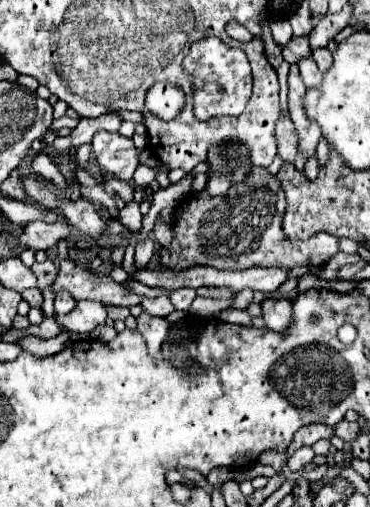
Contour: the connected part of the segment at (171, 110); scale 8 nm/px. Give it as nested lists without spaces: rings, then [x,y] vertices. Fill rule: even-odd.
[[[156,83],[146,97],[148,111],[158,115],[160,119],[174,119],[180,113],[182,105],[184,105],[182,89],[166,83]]]

